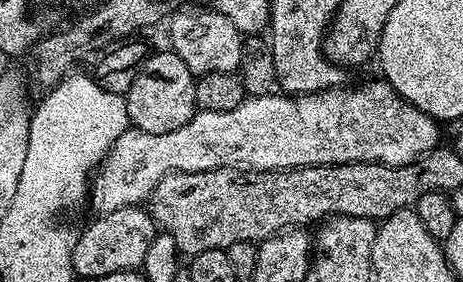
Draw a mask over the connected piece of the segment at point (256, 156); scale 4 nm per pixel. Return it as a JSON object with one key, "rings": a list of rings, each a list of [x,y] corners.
{"rings":[[[377,77],[374,83],[365,83],[362,87],[353,87],[348,91],[348,86],[331,87],[327,91],[314,91],[308,95],[290,95],[288,93],[270,93],[267,95],[250,95],[235,109],[227,109],[227,113],[211,113],[210,111],[198,111],[187,121],[187,125],[179,125],[179,129],[171,129],[171,133],[147,133],[130,129],[124,131],[120,137],[111,145],[111,149],[105,154],[105,160],[101,162],[91,179],[91,199],[93,195],[94,212],[106,215],[115,209],[124,207],[135,207],[152,200],[155,185],[165,175],[170,175],[172,171],[210,171],[220,167],[232,167],[234,169],[248,169],[250,171],[283,171],[295,167],[331,167],[339,163],[386,163],[392,167],[407,165],[416,159],[422,159],[430,151],[436,151],[442,142],[441,131],[438,120],[431,118],[423,109],[415,109],[405,99],[401,98],[398,91],[392,85],[386,83],[384,78]]]}

